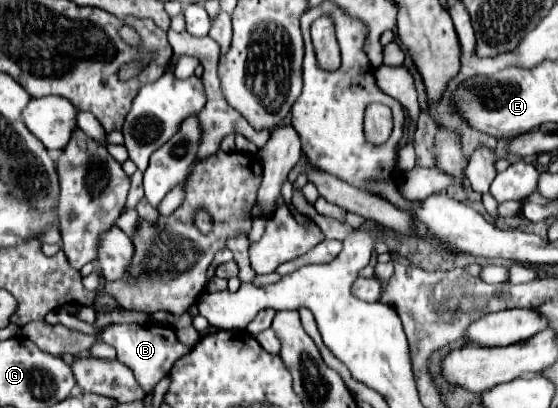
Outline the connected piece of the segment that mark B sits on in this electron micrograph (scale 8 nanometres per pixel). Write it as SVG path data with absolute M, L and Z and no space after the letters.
M117 324L117 326L105 326L97 328L99 342L105 342L117 350L117 358L121 364L129 366L137 378L137 382L143 386L145 392L149 392L169 370L171 366L189 352L187 346L183 346L177 336L175 328L163 328L157 324L141 326L141 324Z

